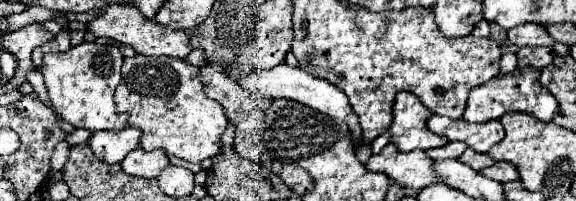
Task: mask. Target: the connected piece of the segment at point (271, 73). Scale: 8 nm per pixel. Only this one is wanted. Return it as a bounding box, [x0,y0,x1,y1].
[233,63,361,143]

